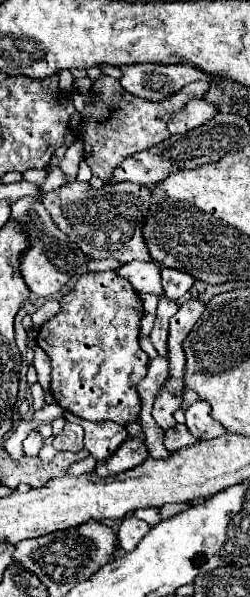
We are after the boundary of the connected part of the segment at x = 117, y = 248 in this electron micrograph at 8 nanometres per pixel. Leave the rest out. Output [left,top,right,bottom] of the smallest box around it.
[43,183,153,263]

